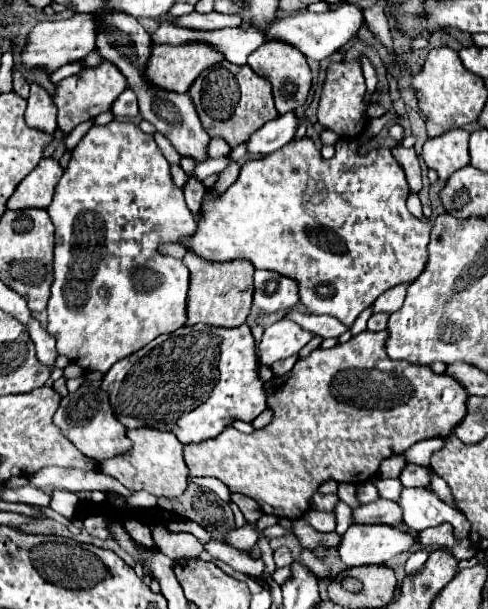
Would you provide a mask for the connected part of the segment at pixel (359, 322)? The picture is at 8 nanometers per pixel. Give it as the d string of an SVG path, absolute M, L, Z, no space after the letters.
M373 307L365 309L365 311L355 319L355 323L353 323L353 327L351 327L351 335L359 335L359 333L363 333L363 331L367 329L367 321L369 321L371 315L373 315Z

